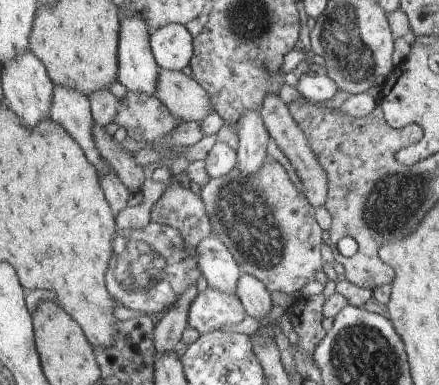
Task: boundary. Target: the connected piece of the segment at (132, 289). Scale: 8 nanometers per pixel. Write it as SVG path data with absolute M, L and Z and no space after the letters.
M152 221L145 226L121 225L113 238L113 258L107 274L107 286L115 300L127 308L145 312L163 312L201 278L198 251L185 244L181 231Z

